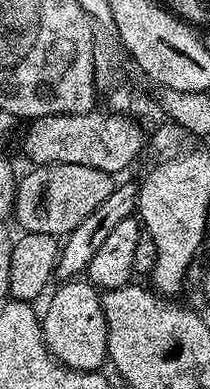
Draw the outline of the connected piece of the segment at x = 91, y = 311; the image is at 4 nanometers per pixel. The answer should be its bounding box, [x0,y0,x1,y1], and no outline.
[42,280,108,371]

